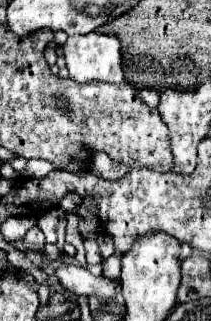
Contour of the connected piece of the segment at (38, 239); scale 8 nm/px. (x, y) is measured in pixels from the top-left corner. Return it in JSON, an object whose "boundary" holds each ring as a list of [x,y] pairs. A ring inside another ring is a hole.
{"boundary":[[[32,226],[22,240],[24,240],[24,250],[26,252],[42,252],[44,246],[46,246],[44,234],[42,234],[42,230],[38,226]]]}

